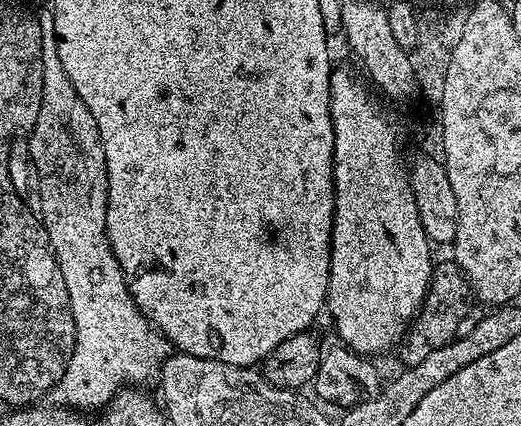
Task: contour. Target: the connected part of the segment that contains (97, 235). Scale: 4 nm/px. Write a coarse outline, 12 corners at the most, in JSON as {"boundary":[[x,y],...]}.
{"boundary":[[41,23],[29,132],[37,214],[75,348],[72,409],[147,385],[169,354],[105,229],[107,158]]}

